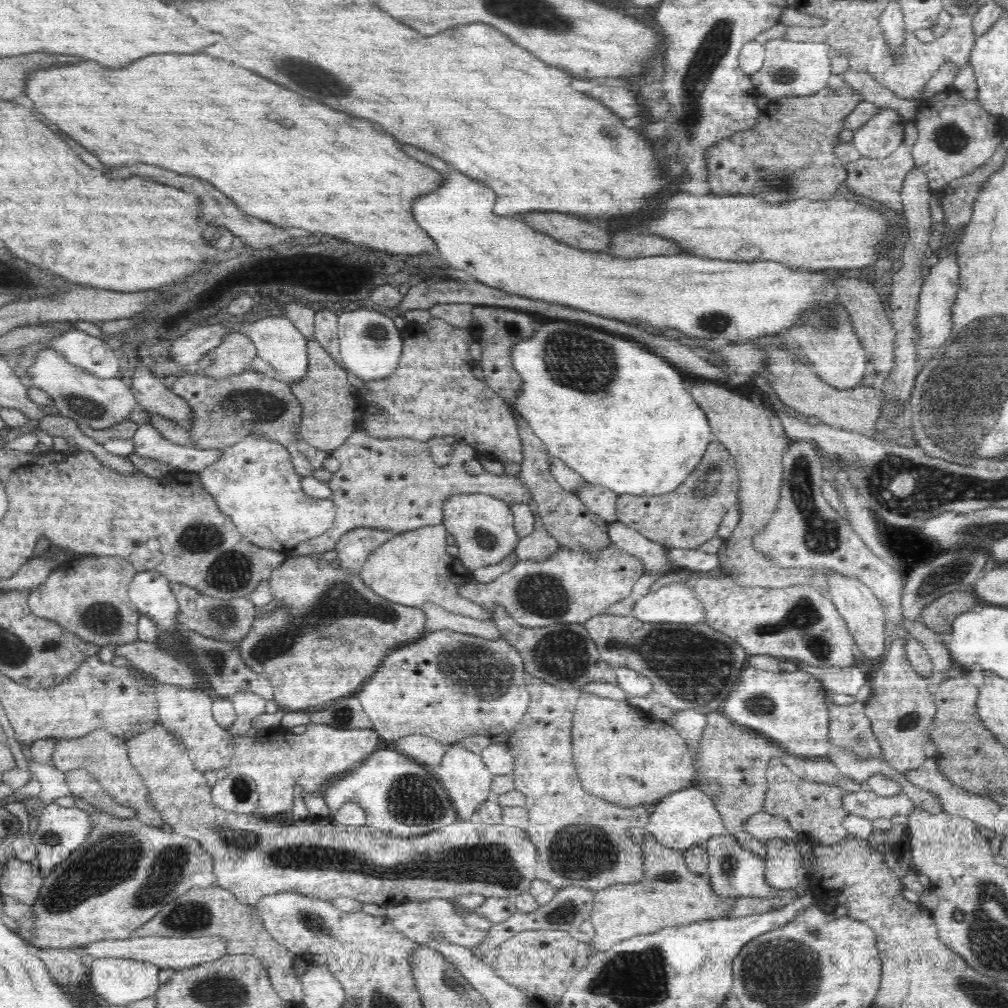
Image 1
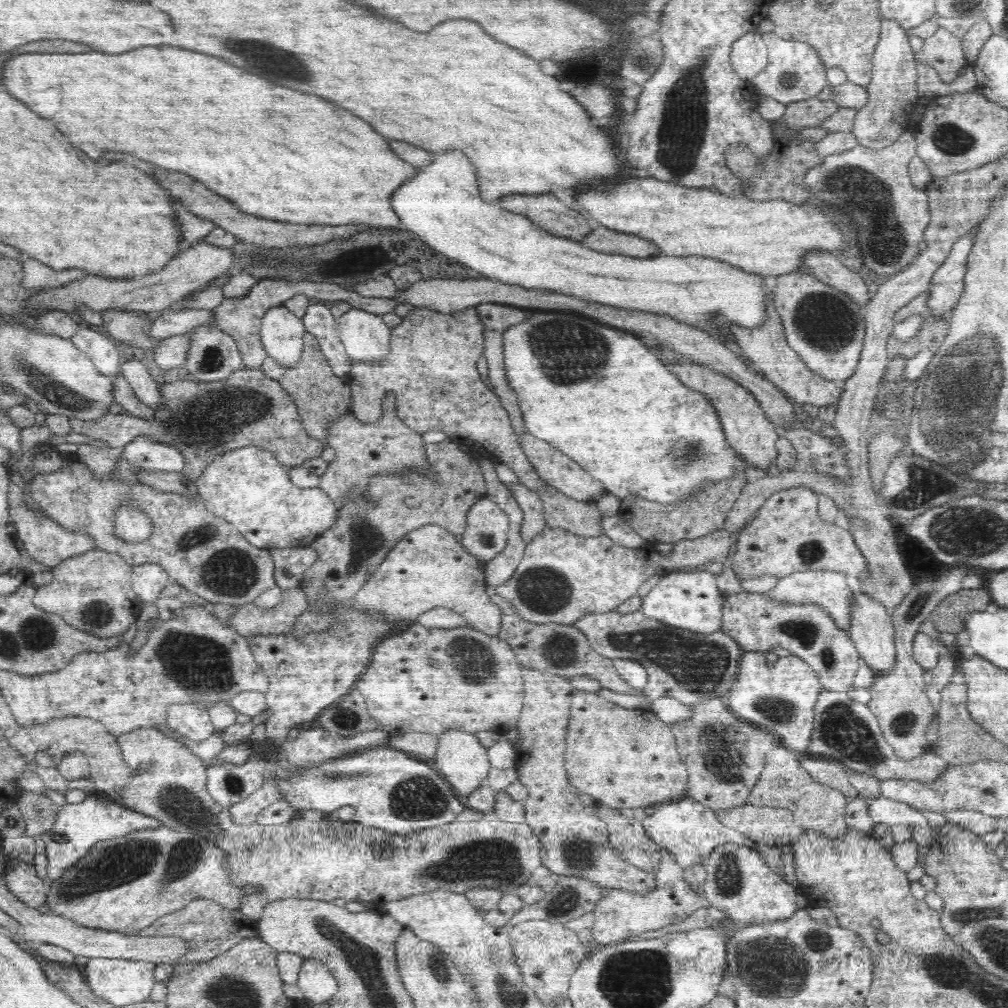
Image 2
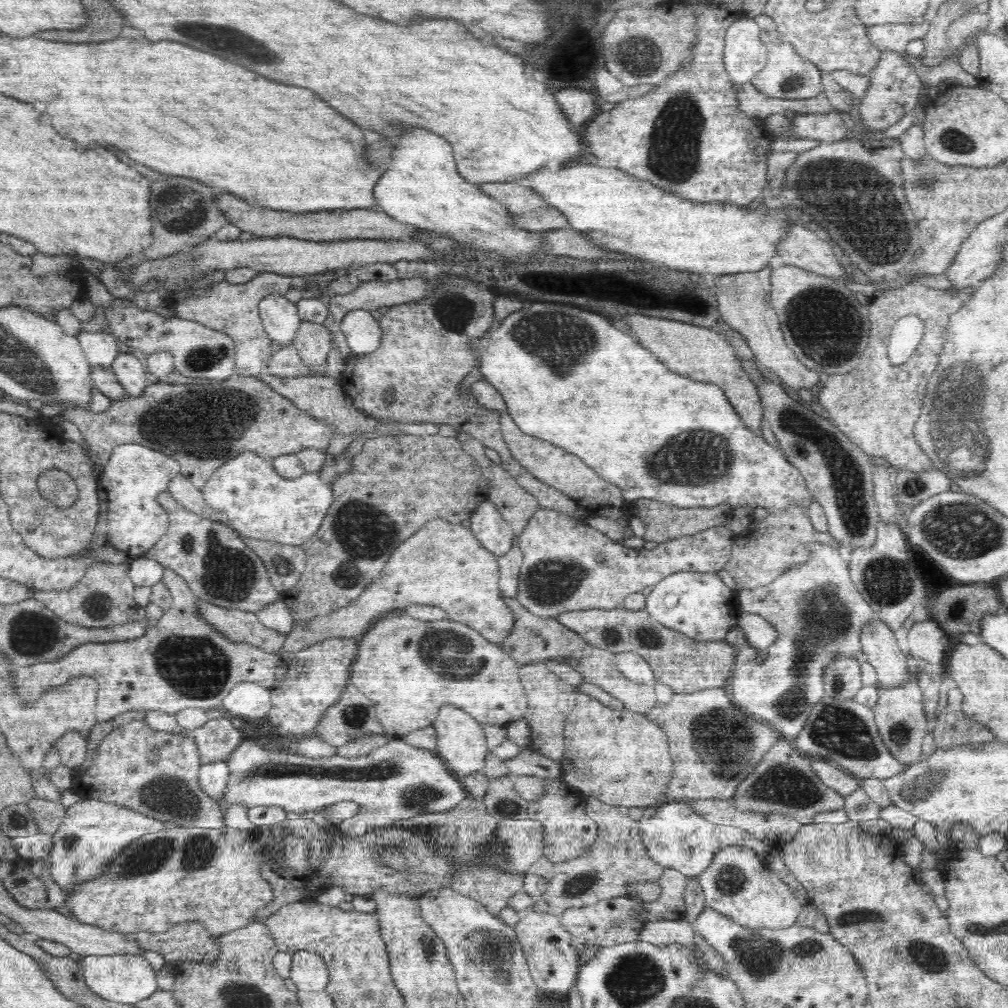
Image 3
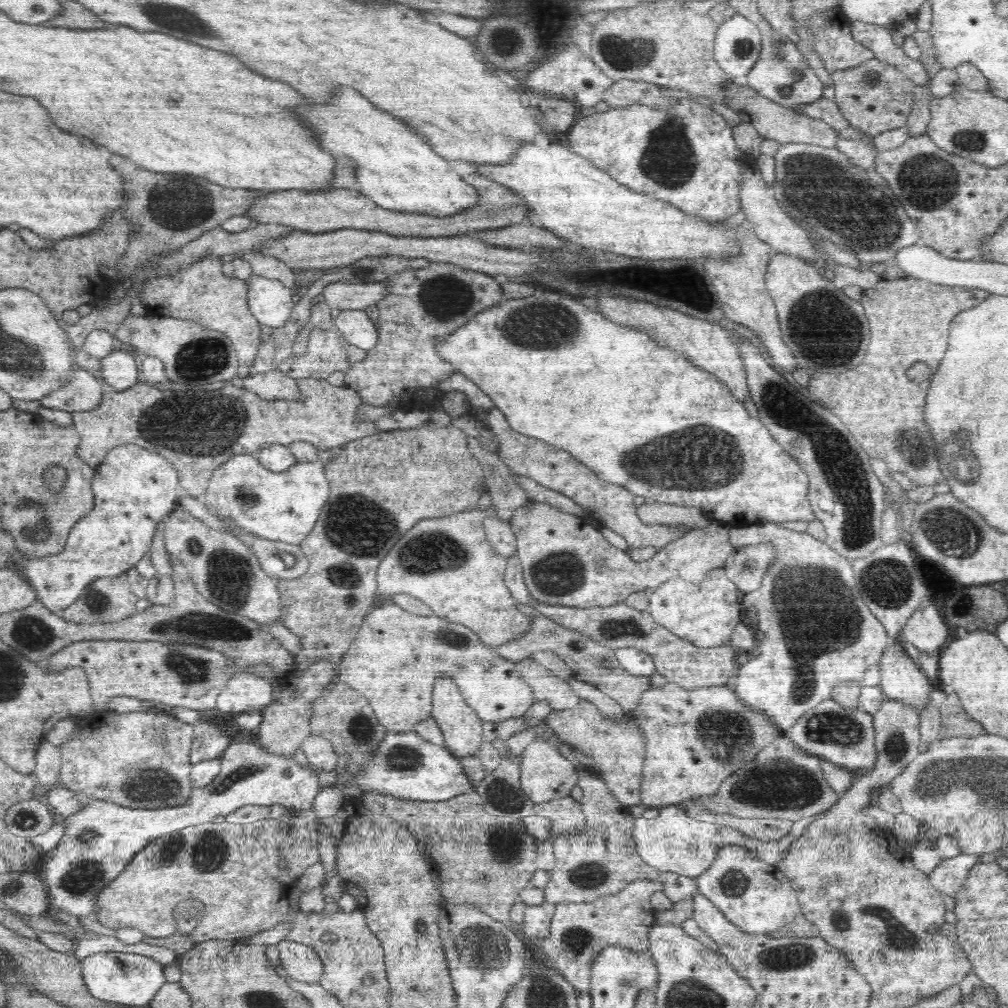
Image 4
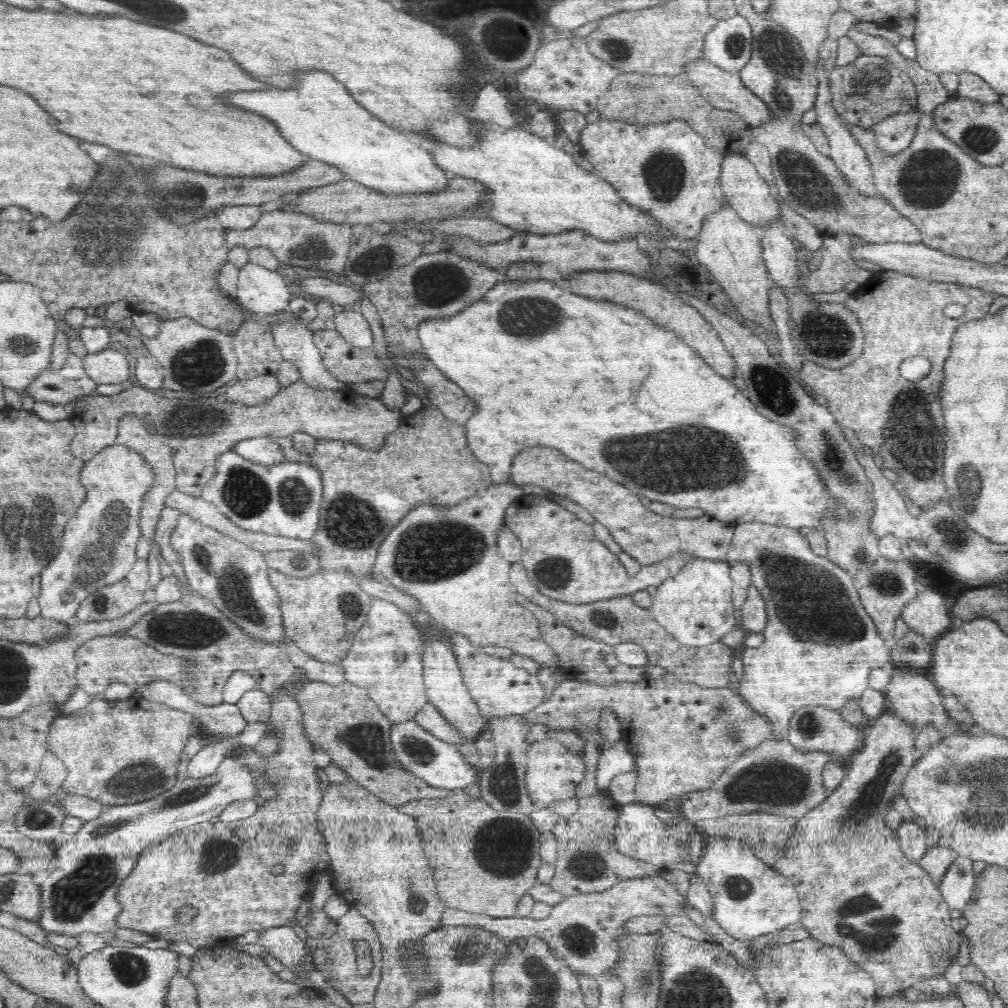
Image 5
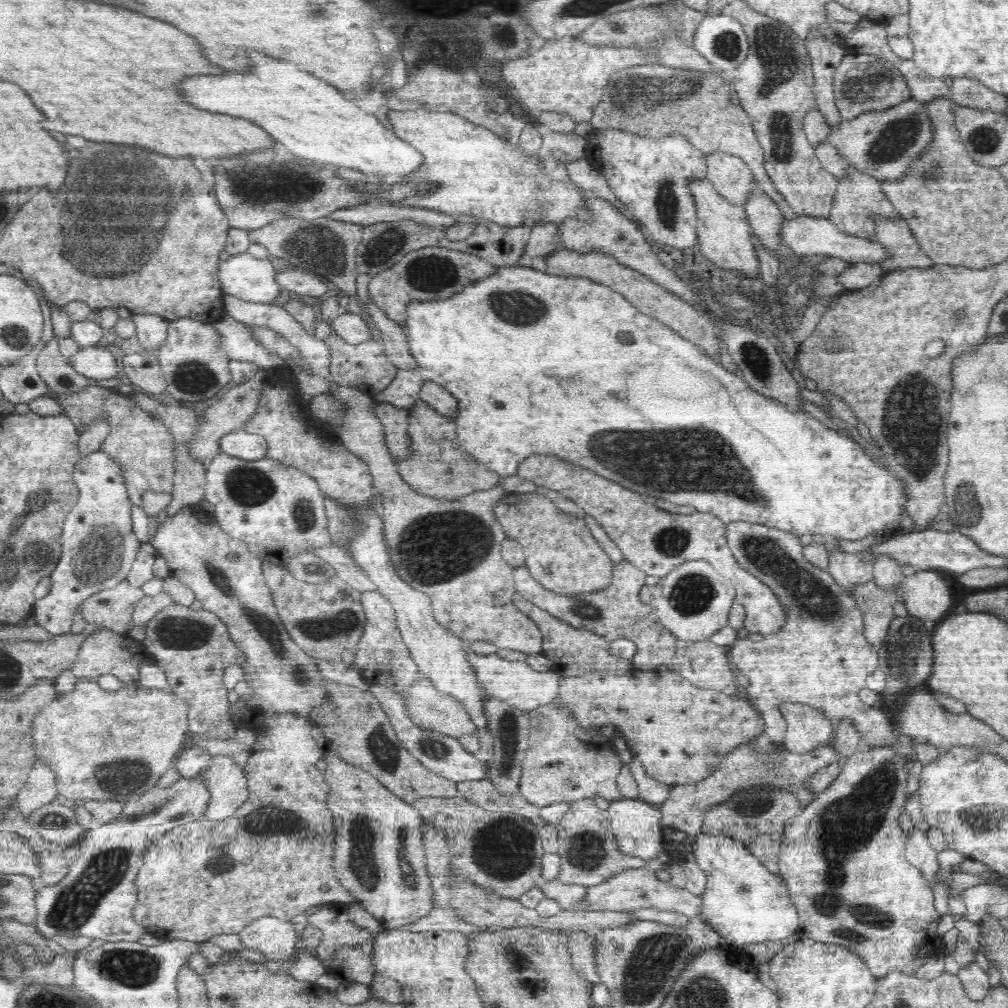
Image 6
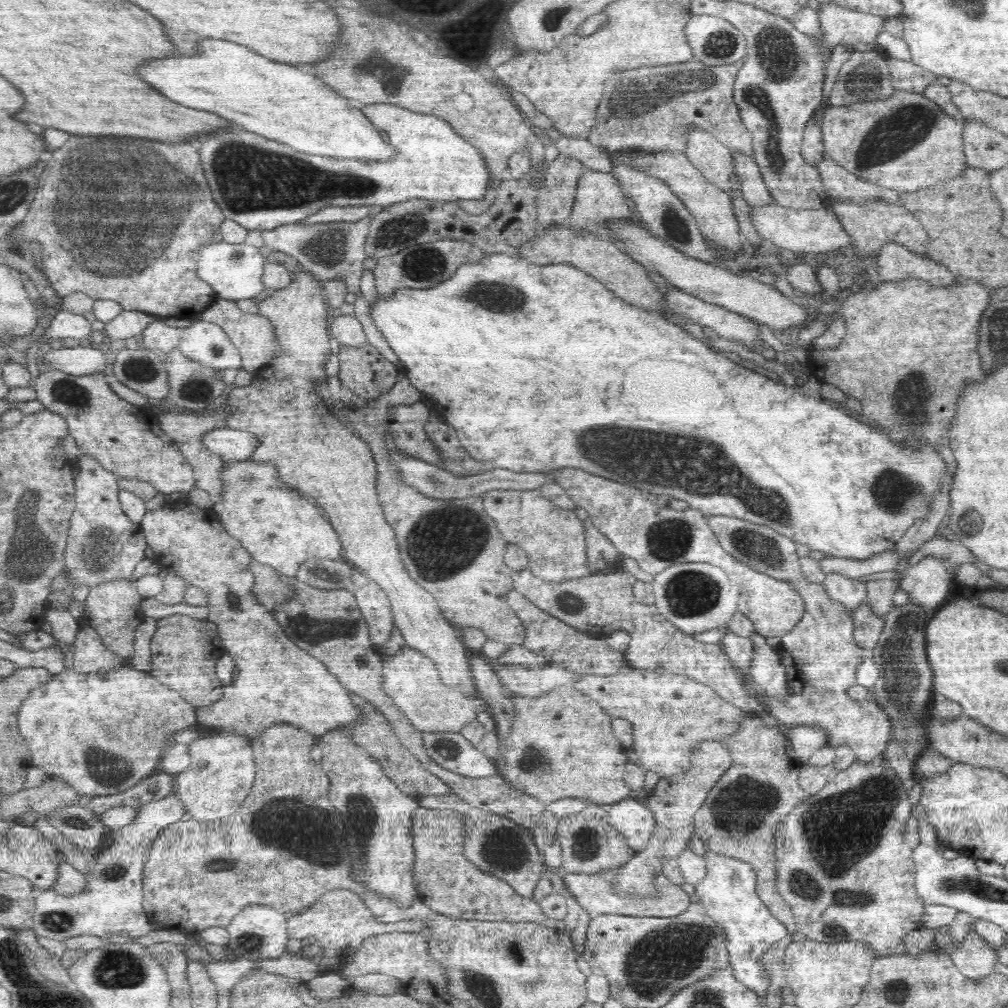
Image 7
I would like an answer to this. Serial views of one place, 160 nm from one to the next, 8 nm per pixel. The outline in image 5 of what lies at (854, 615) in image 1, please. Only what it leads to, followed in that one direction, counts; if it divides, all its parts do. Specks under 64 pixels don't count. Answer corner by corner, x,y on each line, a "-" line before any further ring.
906,669
894,670
891,682
885,690
885,696
889,700
888,708
897,716
900,716
902,720
912,724
912,727
922,728
926,724
931,724
941,732
943,738
962,733
960,725
950,718
950,715
945,712
944,706
940,703
941,694
941,690
932,680
916,674
913,670

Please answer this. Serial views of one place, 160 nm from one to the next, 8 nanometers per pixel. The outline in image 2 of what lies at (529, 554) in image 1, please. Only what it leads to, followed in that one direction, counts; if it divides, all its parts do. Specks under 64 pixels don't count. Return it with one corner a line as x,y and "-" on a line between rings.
510,485
507,489
516,500
523,514
523,522
520,528
520,534
524,544
528,544
538,533
546,527
544,519
543,504
536,491
530,490
524,485

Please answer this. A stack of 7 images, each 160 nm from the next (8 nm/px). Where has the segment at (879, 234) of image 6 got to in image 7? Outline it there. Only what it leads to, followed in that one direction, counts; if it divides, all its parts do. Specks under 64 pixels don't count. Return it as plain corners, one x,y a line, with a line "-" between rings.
889,241
877,255
878,274
882,281
924,279
935,286
956,284
955,275
943,265
910,252
903,242

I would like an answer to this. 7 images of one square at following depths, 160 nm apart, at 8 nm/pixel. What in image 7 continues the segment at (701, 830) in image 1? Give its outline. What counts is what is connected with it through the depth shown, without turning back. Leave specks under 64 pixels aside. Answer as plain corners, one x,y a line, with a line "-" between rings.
631,796
612,803
609,810
610,824
626,839
636,852
653,840
654,813
643,800

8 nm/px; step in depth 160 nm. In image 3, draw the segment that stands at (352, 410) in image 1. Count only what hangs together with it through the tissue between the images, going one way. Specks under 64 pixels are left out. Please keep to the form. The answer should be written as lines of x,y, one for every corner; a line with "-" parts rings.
302,321
297,335
291,340
291,345
308,370
324,376
328,352
331,350
330,331
324,323

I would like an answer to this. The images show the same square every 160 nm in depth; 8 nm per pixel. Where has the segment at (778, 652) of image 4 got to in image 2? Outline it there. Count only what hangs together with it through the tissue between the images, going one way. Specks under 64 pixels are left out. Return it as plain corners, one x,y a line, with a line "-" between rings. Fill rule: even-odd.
813,570
788,576
779,577
777,585
765,592
770,600
778,603
790,603
798,605
814,604
826,611
838,629
849,633
851,615
853,614
852,596
858,591
855,584
850,584
850,579
842,572
830,572
830,570
-
746,652
741,657
740,668
734,686
728,692
729,709
742,720
748,722
762,730
771,731
779,740
783,747
799,754
808,752
810,737
813,731
813,720
815,719
814,709
820,691
824,685
810,667
800,657
790,654
790,656
778,657
774,664
768,664
768,660
762,652

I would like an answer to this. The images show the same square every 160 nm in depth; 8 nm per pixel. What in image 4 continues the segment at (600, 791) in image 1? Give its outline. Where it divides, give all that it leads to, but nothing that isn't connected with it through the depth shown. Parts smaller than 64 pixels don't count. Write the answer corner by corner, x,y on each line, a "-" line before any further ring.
584,699
576,706
551,711
544,722
552,728
561,742
594,759
596,766
590,767
589,770
606,783
606,787
610,789
609,796
614,796
619,804
627,807
641,803
640,785
643,779
647,741
636,722
626,715
618,720
610,720
602,716
597,706

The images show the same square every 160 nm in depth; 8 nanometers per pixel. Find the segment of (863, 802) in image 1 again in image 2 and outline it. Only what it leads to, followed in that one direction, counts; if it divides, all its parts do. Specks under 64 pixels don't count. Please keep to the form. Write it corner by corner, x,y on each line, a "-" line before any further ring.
860,795
860,797
868,803
868,811
870,811
874,823
884,823
888,824
888,826
916,824
918,828
926,828
924,813
912,808
905,802
890,800
884,796
865,798

